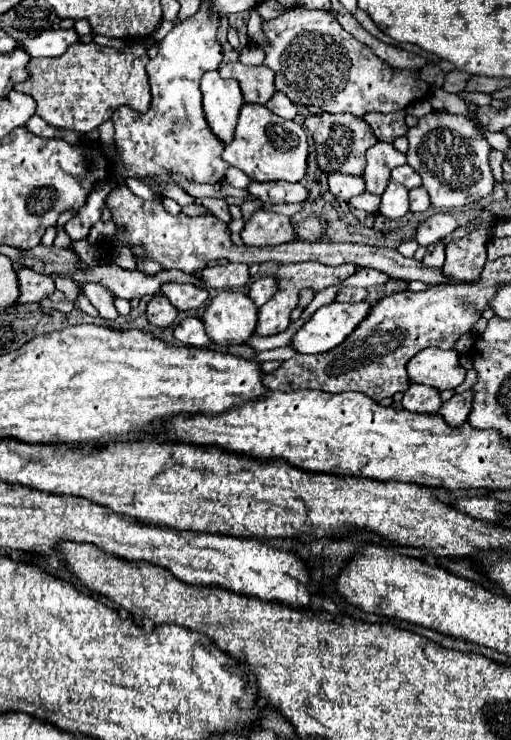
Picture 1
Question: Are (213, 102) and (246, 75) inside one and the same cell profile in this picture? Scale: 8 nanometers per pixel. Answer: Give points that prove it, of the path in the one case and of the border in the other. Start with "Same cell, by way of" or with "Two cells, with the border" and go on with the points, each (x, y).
Two cells, with the border (218, 69), (218, 72), (220, 73), (220, 76), (222, 78), (234, 79), (240, 83), (240, 88), (242, 89), (243, 94), (243, 101), (245, 103)

